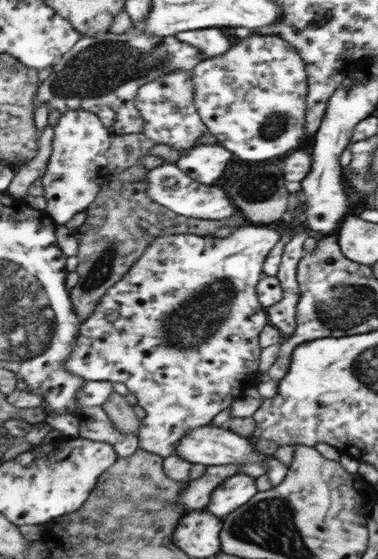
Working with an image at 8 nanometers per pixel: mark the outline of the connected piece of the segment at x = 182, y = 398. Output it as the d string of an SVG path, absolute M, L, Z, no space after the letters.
M289 208L285 218L281 222L271 225L249 224L244 227L235 228L233 234L227 233L223 238L213 236L197 236L186 234L166 234L158 236L147 245L144 253L131 266L129 272L113 286L97 304L92 316L89 316L77 330L77 340L73 344L72 353L64 360L67 372L73 372L87 381L109 380L111 382L123 382L130 393L135 394L138 405L145 410L145 418L140 422L138 428L138 448L152 452L166 459L175 453L179 441L194 428L210 424L219 412L231 407L234 401L245 396L245 390L256 387L259 383L259 354L262 351L259 338L263 328L268 324L265 308L261 306L257 297L257 284L263 275L263 264L269 251L281 240L282 232L277 228L291 228L292 220L298 216L298 212Z

